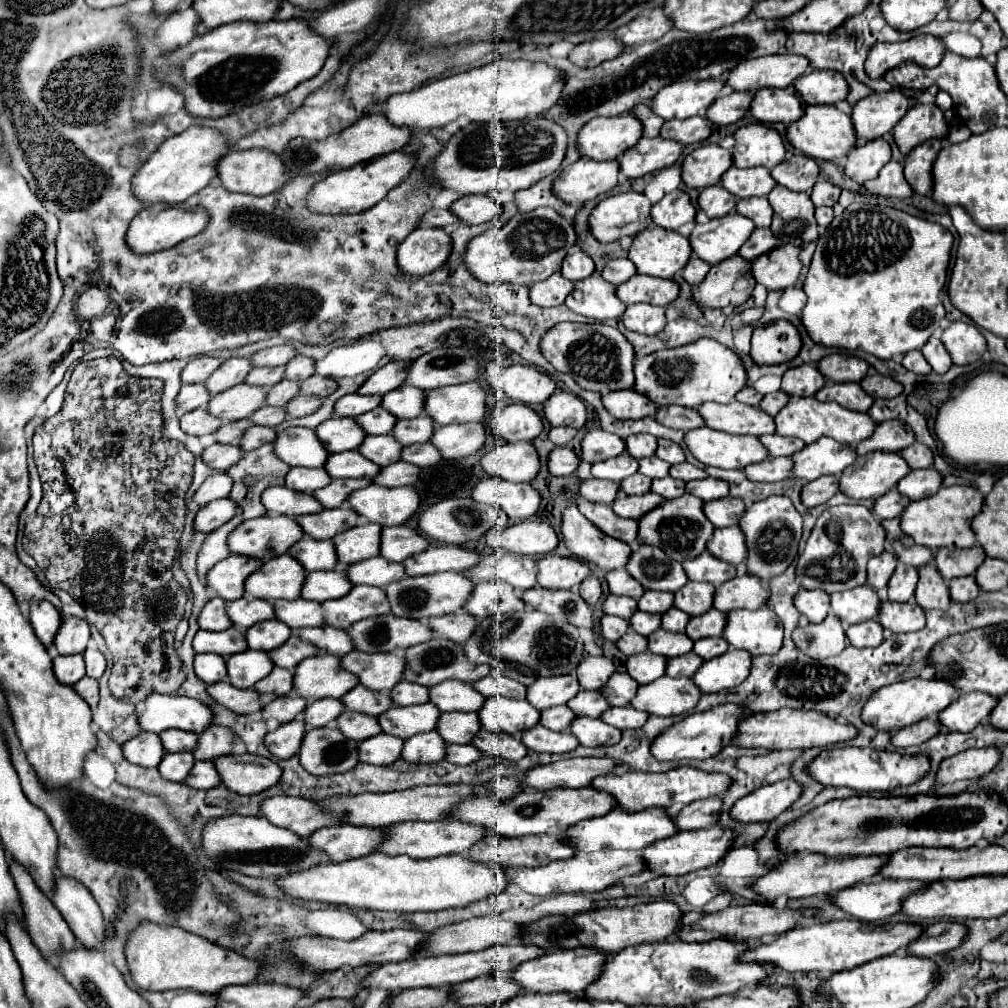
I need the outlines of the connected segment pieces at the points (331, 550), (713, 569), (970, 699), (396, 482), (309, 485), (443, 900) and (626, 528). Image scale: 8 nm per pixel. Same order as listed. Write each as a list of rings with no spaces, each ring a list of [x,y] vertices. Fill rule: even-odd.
[[[301,538],[295,546],[291,546],[289,554],[297,558],[303,568],[335,568],[337,566],[337,552],[331,540],[313,540]]]
[[[705,550],[705,554],[683,562],[683,568],[689,578],[703,578],[703,580],[695,580],[695,582],[709,582],[713,586],[721,586],[723,582],[735,578],[735,574],[737,574],[735,566],[731,566],[729,562],[717,560],[707,550]],[[705,578],[715,578],[715,580],[705,580]]]
[[[959,694],[951,706],[947,706],[943,712],[939,712],[939,720],[943,722],[943,728],[947,730],[959,730],[967,732],[973,730],[977,724],[985,722],[995,708],[995,698],[991,694]]]
[[[399,460],[395,464],[389,464],[387,468],[381,468],[379,476],[373,482],[379,482],[381,486],[387,486],[387,488],[411,486],[419,480],[419,474],[421,474],[419,466],[411,466],[409,462]]]
[[[291,468],[285,476],[285,486],[299,492],[313,492],[331,482],[325,468]]]
[[[373,852],[369,856],[345,860],[339,864],[327,862],[299,874],[287,874],[277,882],[293,898],[387,912],[429,912],[463,908],[491,894],[503,892],[509,886],[507,876],[503,876],[497,866],[475,862],[465,854],[413,860],[409,856],[387,856],[383,852]]]
[[[581,500],[579,502],[579,512],[589,518],[599,530],[603,530],[605,534],[623,540],[627,544],[633,544],[637,540],[637,520],[627,520],[617,516],[611,506],[607,504],[595,504],[595,502],[587,502]]]

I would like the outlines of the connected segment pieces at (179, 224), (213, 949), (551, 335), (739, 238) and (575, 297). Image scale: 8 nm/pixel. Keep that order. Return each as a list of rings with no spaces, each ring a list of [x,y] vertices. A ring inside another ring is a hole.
[[[163,202],[159,206],[149,206],[145,210],[141,210],[127,232],[127,244],[131,250],[135,250],[137,254],[151,254],[151,252],[159,252],[165,248],[173,248],[175,244],[203,232],[207,228],[209,222],[209,214],[203,206],[193,206],[189,210],[181,208],[181,206],[163,206]]]
[[[143,922],[137,926],[137,930],[131,932],[131,938],[125,946],[125,956],[133,982],[143,990],[153,992],[183,988],[217,994],[225,986],[249,984],[261,974],[259,960],[245,958],[231,948],[223,948],[181,928],[159,926],[153,922]]]
[[[599,322],[557,324],[543,336],[541,350],[543,350],[543,356],[553,364],[555,370],[569,374],[585,390],[609,394],[615,390],[631,390],[635,386],[635,374],[633,374],[635,348],[613,326],[599,324]]]
[[[729,212],[723,218],[697,224],[689,236],[689,242],[695,256],[709,264],[719,264],[735,256],[753,230],[755,224],[749,218],[743,218],[737,212]]]
[[[595,272],[591,274],[591,278],[579,280],[575,284],[565,304],[571,306],[573,312],[587,316],[591,320],[621,318],[623,312],[627,310],[627,304],[619,302],[615,290],[617,288],[611,282],[599,278],[599,272]]]

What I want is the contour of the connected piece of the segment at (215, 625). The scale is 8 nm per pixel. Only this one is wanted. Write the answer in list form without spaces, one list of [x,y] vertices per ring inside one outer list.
[[[213,598],[205,604],[201,616],[199,616],[199,626],[201,630],[209,630],[209,632],[219,632],[219,630],[227,630],[233,626],[233,622],[227,618],[227,610],[225,610],[227,602],[221,598]]]

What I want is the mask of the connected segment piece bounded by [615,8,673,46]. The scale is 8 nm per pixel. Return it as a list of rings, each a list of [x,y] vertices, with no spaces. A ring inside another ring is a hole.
[[[655,8],[649,14],[639,16],[639,18],[631,20],[629,24],[621,26],[619,30],[615,30],[615,36],[625,46],[639,46],[649,40],[659,40],[671,28],[673,28],[671,18],[665,16],[663,8]]]

